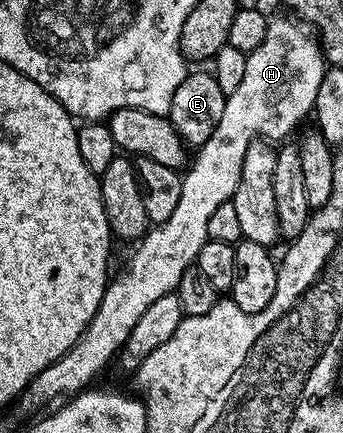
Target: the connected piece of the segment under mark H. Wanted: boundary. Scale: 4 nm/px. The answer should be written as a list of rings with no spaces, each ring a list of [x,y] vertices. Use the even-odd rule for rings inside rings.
[[[272,16],[261,47],[247,54],[241,84],[237,91],[227,94],[225,111],[221,111],[213,135],[198,146],[196,153],[199,154],[196,157],[194,154],[189,168],[182,174],[181,196],[173,215],[169,215],[165,223],[151,225],[138,242],[139,250],[128,259],[119,277],[108,280],[97,315],[89,319],[89,327],[85,327],[81,339],[77,339],[77,343],[57,359],[57,363],[45,367],[41,375],[27,384],[21,394],[25,408],[46,410],[82,393],[110,361],[112,364],[118,358],[119,350],[125,339],[129,339],[129,331],[137,319],[141,319],[141,315],[145,315],[147,308],[161,299],[161,295],[176,292],[181,275],[195,265],[201,247],[205,247],[209,239],[209,218],[221,203],[231,200],[237,191],[237,183],[241,183],[241,165],[245,163],[249,146],[260,139],[282,142],[287,139],[282,137],[289,136],[306,117],[308,120],[312,116],[325,58],[316,34],[306,24],[287,17]]]

